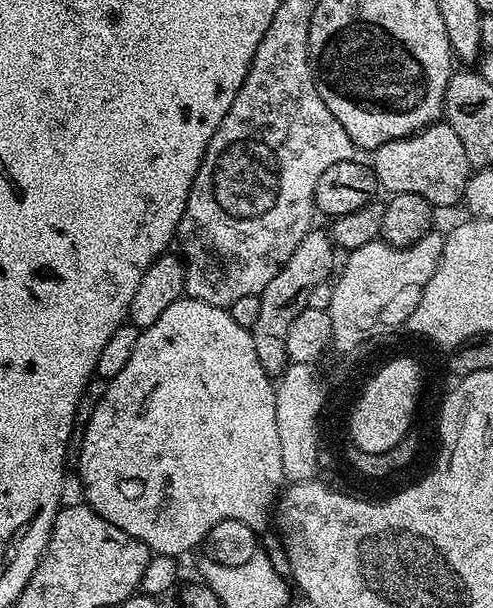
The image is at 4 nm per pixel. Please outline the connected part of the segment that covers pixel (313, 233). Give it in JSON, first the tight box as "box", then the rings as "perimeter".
{"box":[250,229,338,377],"perimeter":[[[313,229],[308,231],[306,237],[302,237],[302,241],[298,241],[298,249],[294,249],[294,253],[290,253],[290,261],[286,261],[286,265],[282,265],[278,277],[274,277],[274,281],[270,281],[270,285],[266,285],[266,289],[260,294],[262,306],[258,321],[254,321],[250,330],[254,337],[254,349],[258,352],[258,361],[262,361],[262,369],[266,369],[268,376],[279,377],[287,369],[289,362],[286,353],[286,333],[290,329],[290,321],[294,321],[294,317],[298,317],[298,313],[302,313],[302,309],[308,306],[310,289],[314,289],[314,285],[322,285],[333,278],[334,267],[332,271],[332,262],[335,261],[336,254],[338,254],[337,248],[327,230]]]}

